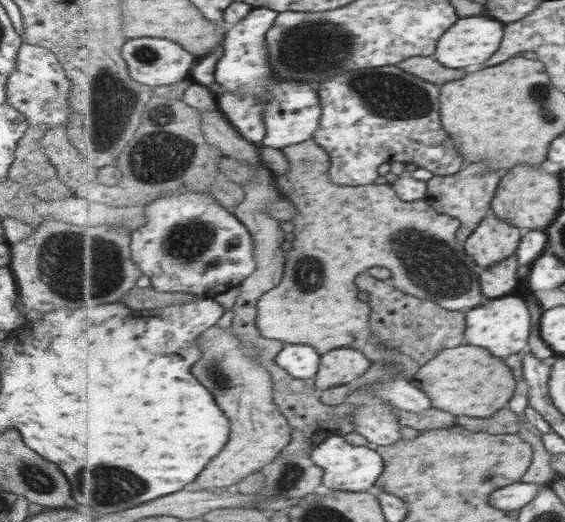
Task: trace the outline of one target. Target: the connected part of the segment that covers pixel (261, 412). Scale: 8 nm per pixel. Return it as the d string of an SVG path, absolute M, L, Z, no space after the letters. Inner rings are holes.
M215 324L204 331L197 340L203 357L197 361L195 371L203 373L203 383L207 383L209 391L219 399L219 407L231 415L231 447L203 471L203 477L193 483L193 489L211 489L211 487L229 487L249 477L254 471L264 472L265 467L274 463L285 445L291 441L293 429L289 421L283 417L279 407L273 403L273 379L269 370L255 358L248 356L242 341L229 326L221 328ZM245 455L245 457L235 457Z

